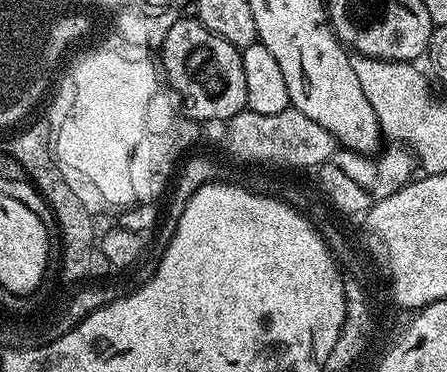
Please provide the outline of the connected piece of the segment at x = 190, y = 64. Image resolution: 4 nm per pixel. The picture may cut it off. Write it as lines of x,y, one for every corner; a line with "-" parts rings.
180,16
169,27
161,46
161,73
181,102
181,108
194,122
226,123
247,109
245,67
241,50
221,39
194,16

